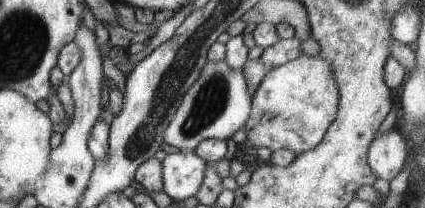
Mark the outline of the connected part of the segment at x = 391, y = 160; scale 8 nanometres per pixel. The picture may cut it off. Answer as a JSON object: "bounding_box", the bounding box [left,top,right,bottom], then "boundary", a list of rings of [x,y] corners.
{"bounding_box":[367,126,409,180],"boundary":[[[396,126],[376,135],[367,148],[367,163],[377,178],[392,180],[406,160],[409,145]]]}

